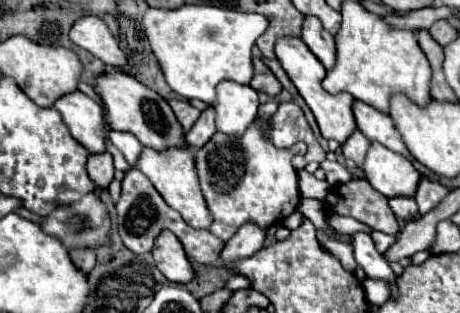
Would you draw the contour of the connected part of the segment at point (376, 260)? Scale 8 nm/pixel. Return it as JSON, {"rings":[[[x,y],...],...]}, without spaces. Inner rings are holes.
{"rings":[[[355,234],[353,236],[353,248],[355,248],[355,260],[365,270],[367,278],[383,278],[391,282],[391,292],[395,294],[395,272],[389,268],[389,264],[383,260],[383,256],[377,252],[373,240],[369,234]]]}

